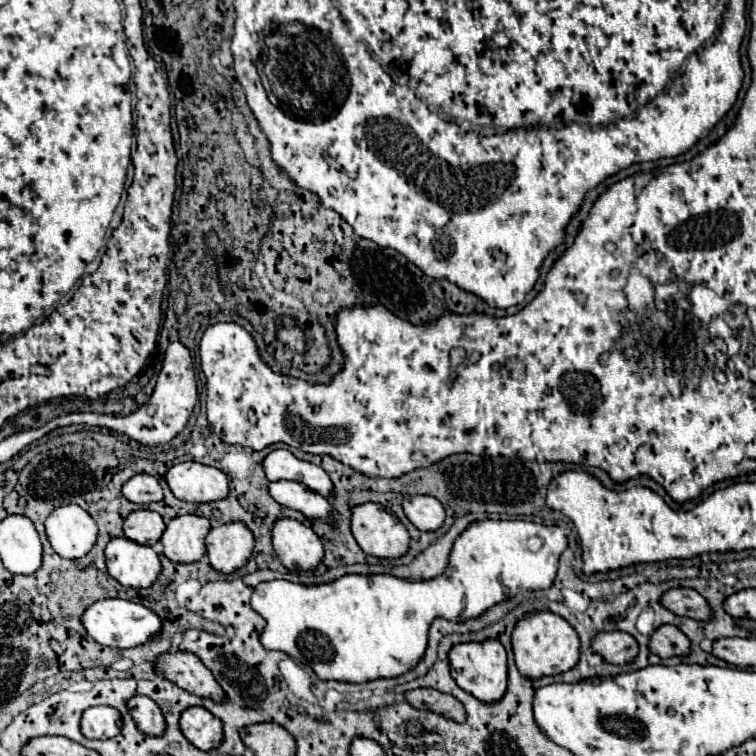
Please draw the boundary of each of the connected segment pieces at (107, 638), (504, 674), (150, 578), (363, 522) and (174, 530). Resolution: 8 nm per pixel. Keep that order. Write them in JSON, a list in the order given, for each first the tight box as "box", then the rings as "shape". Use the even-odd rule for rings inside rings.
[{"box":[82,599,162,649],"shape":[[[124,599],[96,601],[82,615],[82,623],[94,641],[98,641],[100,645],[118,647],[118,649],[130,649],[130,647],[148,643],[152,637],[156,637],[162,631],[162,619],[154,611],[150,611],[140,603],[124,601]]]},{"box":[450,641,508,703],"shape":[[[484,641],[484,643],[460,643],[450,651],[450,671],[460,689],[474,695],[478,701],[496,703],[506,693],[508,685],[508,667],[506,667],[506,651],[500,641]]]},{"box":[106,537,162,589],"shape":[[[126,537],[106,545],[106,565],[116,581],[134,589],[150,587],[162,571],[160,557],[152,547],[138,545]]]},{"box":[352,503,410,559],"shape":[[[364,503],[352,509],[352,533],[366,555],[398,559],[410,549],[406,527],[382,505]]]},{"box":[164,515,210,563],"shape":[[[182,515],[174,517],[164,535],[164,557],[168,557],[174,563],[196,563],[206,553],[204,539],[210,531],[210,521],[206,517],[198,515]]]}]

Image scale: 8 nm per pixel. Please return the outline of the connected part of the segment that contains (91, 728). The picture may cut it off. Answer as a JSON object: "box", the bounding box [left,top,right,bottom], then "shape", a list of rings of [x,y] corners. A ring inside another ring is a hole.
{"box":[82,707,120,739],"shape":[[[90,707],[82,715],[82,733],[88,739],[110,739],[120,733],[120,711],[114,707]]]}

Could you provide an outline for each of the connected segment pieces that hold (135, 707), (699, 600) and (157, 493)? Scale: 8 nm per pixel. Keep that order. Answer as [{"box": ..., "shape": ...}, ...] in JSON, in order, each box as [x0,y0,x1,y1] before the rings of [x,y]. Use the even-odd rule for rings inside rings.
[{"box":[128,695,166,737],"shape":[[[136,695],[128,701],[128,709],[142,733],[158,737],[166,731],[166,719],[164,719],[160,707],[152,699]]]},{"box":[662,587,714,621],"shape":[[[676,587],[666,591],[662,597],[662,605],[666,605],[666,609],[676,613],[678,617],[688,617],[694,621],[710,621],[714,617],[708,601],[694,589]]]},{"box":[122,475,164,503],"shape":[[[134,475],[124,487],[122,487],[122,493],[128,501],[132,503],[152,503],[152,501],[162,501],[164,499],[164,493],[162,493],[162,487],[158,483],[156,477],[152,475]]]}]

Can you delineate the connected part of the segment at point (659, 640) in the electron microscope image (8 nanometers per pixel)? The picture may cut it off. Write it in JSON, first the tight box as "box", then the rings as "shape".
{"box":[650,625,690,659],"shape":[[[662,625],[650,637],[650,651],[656,653],[660,659],[680,657],[690,653],[690,639],[674,625]]]}

